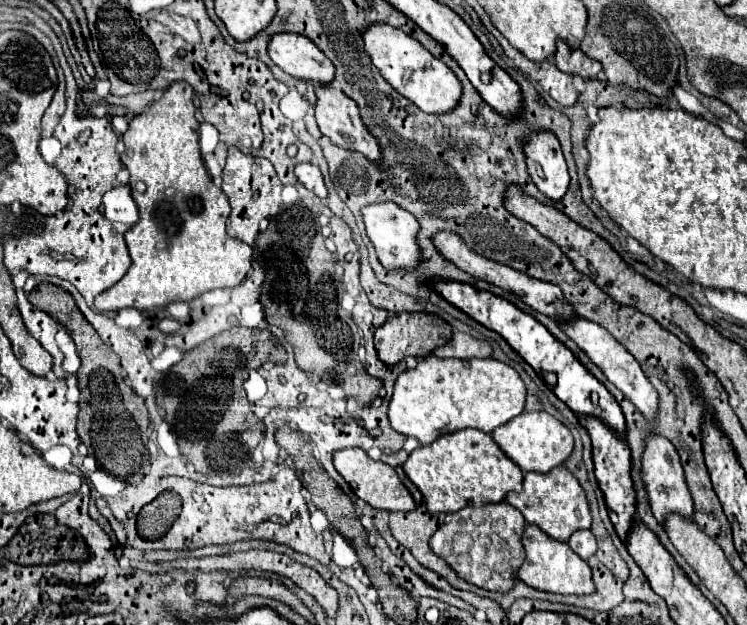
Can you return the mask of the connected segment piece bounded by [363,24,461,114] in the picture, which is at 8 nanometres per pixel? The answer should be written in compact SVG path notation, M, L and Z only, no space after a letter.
M373 24L367 28L367 32L363 32L363 40L367 54L371 56L381 76L419 110L427 114L445 114L459 104L461 82L457 76L441 60L431 56L431 52L425 50L413 36L387 24Z

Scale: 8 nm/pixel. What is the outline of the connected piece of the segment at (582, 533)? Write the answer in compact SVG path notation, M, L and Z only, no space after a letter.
M577 530L577 532L573 532L573 536L569 538L567 544L583 560L589 560L595 554L595 550L597 550L597 542L595 542L595 536L593 536L591 530Z

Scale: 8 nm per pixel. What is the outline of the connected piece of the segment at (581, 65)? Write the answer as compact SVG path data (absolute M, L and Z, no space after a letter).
M557 42L557 52L555 52L555 64L561 72L567 74L577 74L585 80L597 78L597 74L603 70L597 60L591 60L579 50L571 50L565 42Z

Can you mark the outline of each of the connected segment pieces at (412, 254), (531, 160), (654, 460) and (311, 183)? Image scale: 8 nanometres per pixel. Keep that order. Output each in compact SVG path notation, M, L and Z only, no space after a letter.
M387 200L387 202L377 202L369 204L363 208L363 222L367 236L385 268L415 268L419 264L419 246L415 242L417 238L417 220L413 214L403 210L399 204Z
M535 132L525 144L527 166L535 186L553 202L559 202L569 186L569 172L557 138L551 132Z
M651 432L645 436L645 448L643 448L643 458L641 458L641 480L647 490L647 498L649 498L653 516L657 518L659 524L663 524L665 516L671 512L679 512L685 518L693 518L693 500L691 500L689 488L685 484L685 476L683 476L683 468L681 468L677 450L661 434Z
M297 164L295 178L299 184L303 184L307 190L317 194L319 198L327 198L327 188L321 176L321 170L315 164Z

